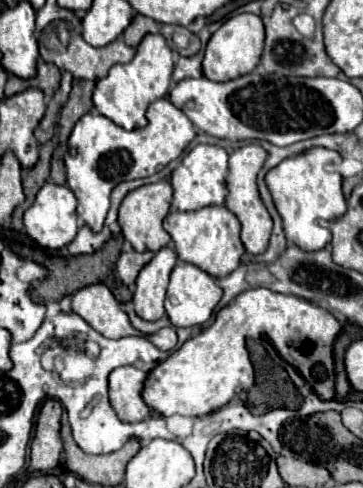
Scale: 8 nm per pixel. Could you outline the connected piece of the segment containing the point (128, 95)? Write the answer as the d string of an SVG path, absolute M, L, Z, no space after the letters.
M158 33L146 35L146 39L142 39L142 43L136 47L136 55L128 65L126 63L114 65L108 71L108 75L96 83L94 97L92 97L94 107L98 109L98 113L108 117L112 123L116 123L122 129L132 131L132 129L144 127L148 123L144 117L148 105L168 95L170 81L172 81L172 69L174 69L172 51L166 45L164 37Z

